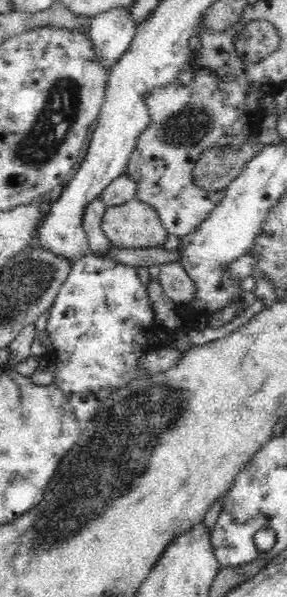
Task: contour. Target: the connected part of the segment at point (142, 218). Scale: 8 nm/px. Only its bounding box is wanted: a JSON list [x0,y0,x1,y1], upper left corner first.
[101,198,168,249]

